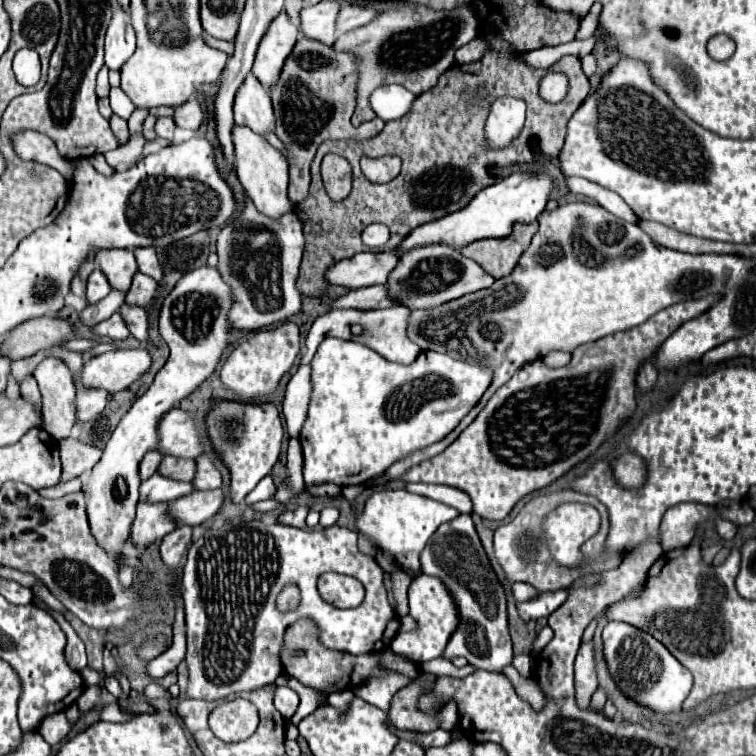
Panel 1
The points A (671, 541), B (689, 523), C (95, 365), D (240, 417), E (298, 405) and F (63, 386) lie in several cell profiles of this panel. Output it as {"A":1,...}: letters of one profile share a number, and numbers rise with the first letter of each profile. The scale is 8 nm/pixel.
{"A":1,"B":1,"C":2,"D":3,"E":4,"F":5}

